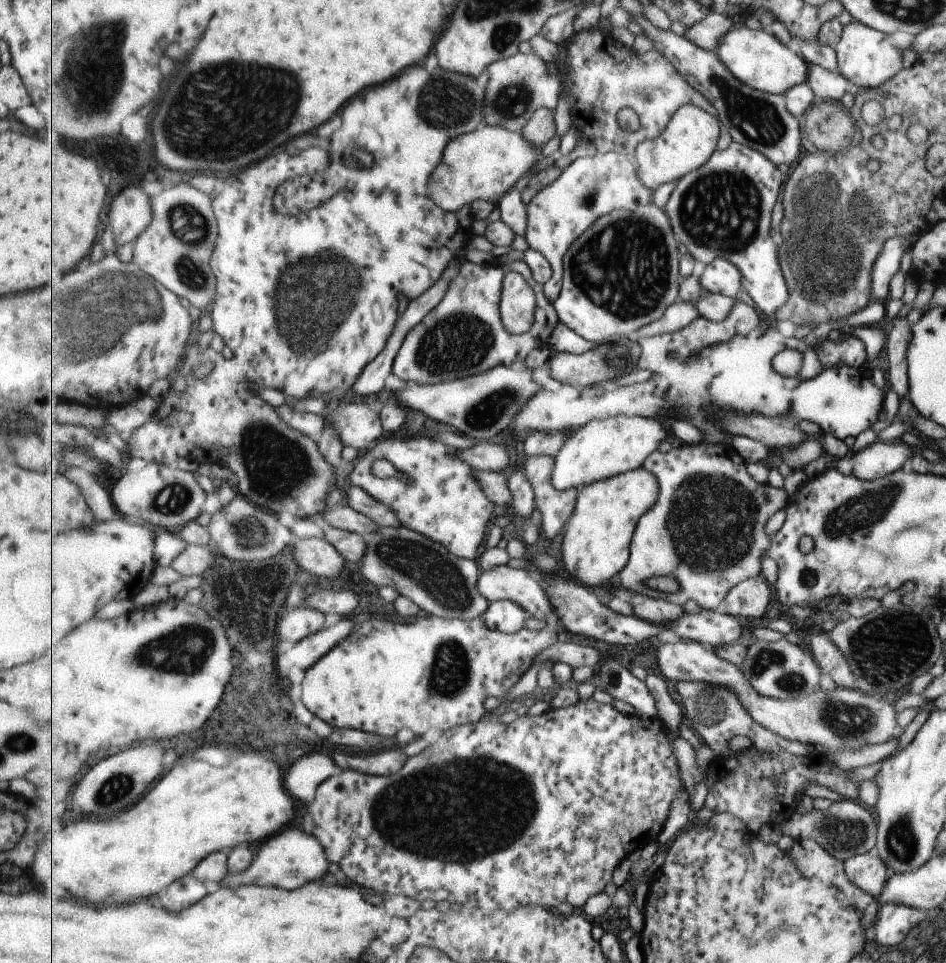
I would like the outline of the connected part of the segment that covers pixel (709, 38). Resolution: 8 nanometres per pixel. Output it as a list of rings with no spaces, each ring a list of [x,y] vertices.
[[[712,13],[690,30],[683,30],[680,27],[676,30],[685,33],[700,48],[710,51],[715,49],[715,45],[727,33],[726,29],[729,25],[729,16],[724,16],[722,13]]]

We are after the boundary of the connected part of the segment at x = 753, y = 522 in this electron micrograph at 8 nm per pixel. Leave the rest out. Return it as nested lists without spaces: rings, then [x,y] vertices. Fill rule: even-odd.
[[[675,442],[675,447],[668,452],[656,451],[650,455],[650,458],[645,462],[644,468],[655,472],[655,475],[661,482],[661,497],[658,504],[654,509],[649,510],[639,522],[637,526],[637,532],[633,538],[633,549],[629,565],[621,572],[621,586],[624,589],[630,591],[638,591],[642,594],[654,597],[657,594],[655,590],[649,587],[647,583],[654,577],[677,577],[682,584],[682,589],[675,593],[662,594],[670,602],[684,606],[688,600],[695,600],[698,605],[704,609],[719,610],[720,606],[724,604],[729,592],[741,582],[748,579],[755,579],[764,576],[763,574],[763,560],[768,554],[771,554],[771,550],[775,545],[775,536],[766,532],[766,524],[772,520],[772,516],[776,516],[777,512],[780,512],[784,507],[788,508],[791,497],[786,494],[785,489],[779,489],[778,487],[768,484],[760,484],[751,474],[748,468],[749,462],[738,452],[738,449],[732,445],[724,443],[700,443],[691,446],[682,446]]]

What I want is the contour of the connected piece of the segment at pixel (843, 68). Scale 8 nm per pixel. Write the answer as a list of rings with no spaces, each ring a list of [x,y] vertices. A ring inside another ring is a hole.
[[[852,20],[843,27],[840,40],[835,44],[835,53],[839,64],[838,72],[856,86],[878,88],[889,78],[902,70],[902,51],[890,43],[889,34],[874,27]]]

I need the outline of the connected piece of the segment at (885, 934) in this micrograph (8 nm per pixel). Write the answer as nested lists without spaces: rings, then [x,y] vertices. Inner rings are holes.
[[[884,903],[880,908],[876,926],[874,926],[874,938],[878,938],[880,944],[894,947],[904,941],[912,928],[919,924],[912,922],[912,914],[916,908],[902,903]]]

